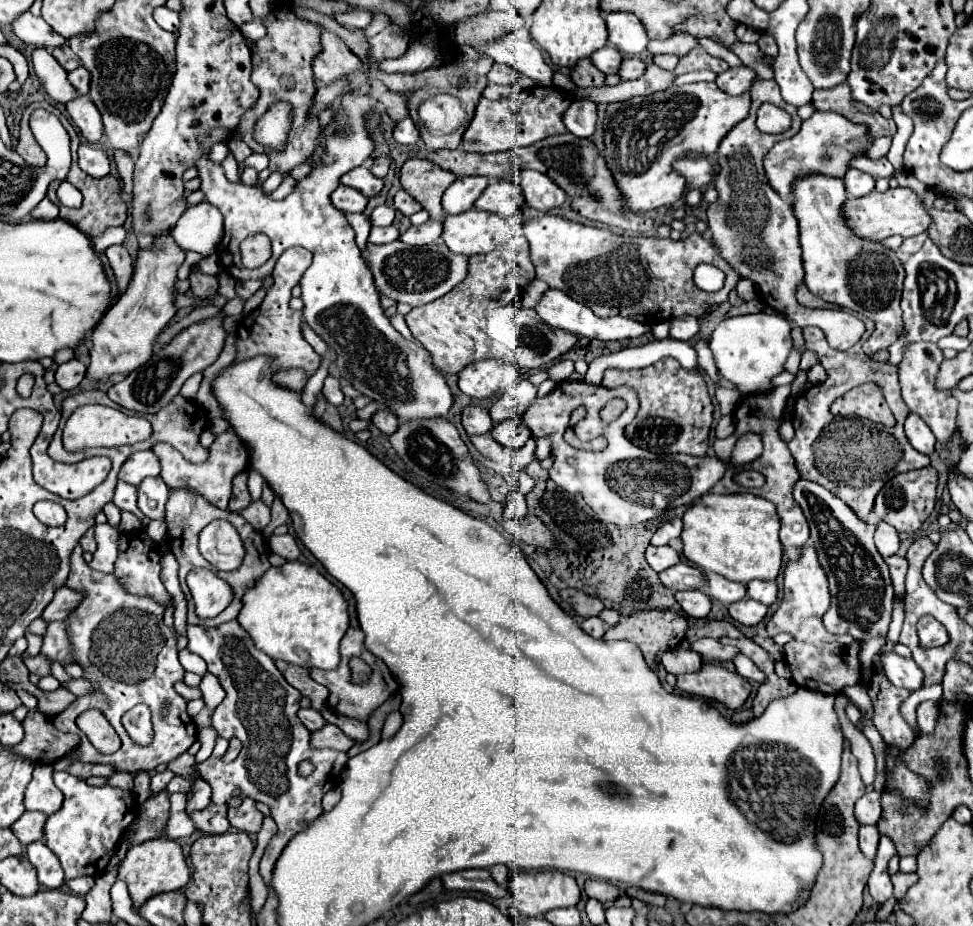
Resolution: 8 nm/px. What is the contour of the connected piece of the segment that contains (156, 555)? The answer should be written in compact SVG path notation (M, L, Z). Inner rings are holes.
M144 529L140 531L132 531L132 533L120 533L118 539L118 561L114 565L114 577L118 577L118 583L122 583L122 587L128 593L134 593L138 597L154 597L154 601L158 601L162 607L168 607L172 601L172 595L164 589L162 581L160 581L160 571L162 571L162 555L160 551L154 547L154 541L146 535Z

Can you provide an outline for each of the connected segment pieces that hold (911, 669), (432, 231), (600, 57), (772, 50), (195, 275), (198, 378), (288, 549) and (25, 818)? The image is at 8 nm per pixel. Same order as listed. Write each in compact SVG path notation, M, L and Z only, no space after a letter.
M884 649L878 653L878 657L880 657L882 671L892 685L904 687L910 691L918 691L922 687L924 673L912 659L900 657L894 651L884 651Z
M430 219L424 225L418 225L418 227L412 225L406 233L400 235L400 241L408 243L408 245L414 245L414 247L422 247L422 245L436 243L440 233L442 233L442 225L438 221Z
M606 45L606 47L602 47L602 49L598 49L596 53L592 53L594 57L590 57L592 59L592 63L602 71L602 73L606 73L606 75L610 75L610 73L618 73L618 65L622 63L622 53L618 51L618 49L614 49L614 45Z
M762 33L757 44L765 55L771 57L776 57L778 55L778 46L776 41L771 35L768 35L768 33L765 33L764 35Z
M196 267L190 269L188 281L190 281L190 291L198 299L208 299L208 297L214 297L218 293L218 279L212 275L200 273Z
M203 373L192 375L182 386L180 394L186 399L196 400L196 395L200 388L202 379Z
M272 535L270 537L270 549L272 549L272 553L284 557L286 561L294 561L300 555L300 549L298 549L292 535Z
M26 811L10 829L12 833L18 837L18 841L22 845L30 845L34 841L40 841L44 837L44 823L46 823L46 815L38 813L38 811Z

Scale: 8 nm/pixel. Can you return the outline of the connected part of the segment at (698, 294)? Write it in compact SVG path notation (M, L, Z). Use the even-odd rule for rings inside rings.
M542 215L524 223L524 237L530 243L536 277L546 281L552 289L568 293L602 319L620 315L652 325L678 315L702 315L706 309L714 311L722 305L740 279L740 275L722 261L712 241L698 233L690 235L686 241L626 237L558 215ZM700 263L710 263L726 273L726 285L718 293L704 293L694 285L692 273Z

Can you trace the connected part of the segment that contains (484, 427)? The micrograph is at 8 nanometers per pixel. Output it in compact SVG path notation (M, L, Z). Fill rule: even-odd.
M468 405L462 413L462 425L466 429L468 435L484 435L492 429L492 419L490 419L490 413L482 407L472 407Z

